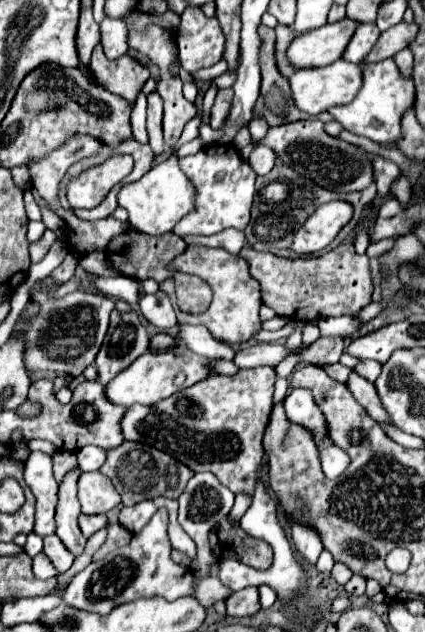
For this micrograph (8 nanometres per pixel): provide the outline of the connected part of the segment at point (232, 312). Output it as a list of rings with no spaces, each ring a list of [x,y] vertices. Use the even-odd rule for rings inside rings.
[[[187,246],[179,258],[171,264],[171,270],[181,270],[187,274],[197,274],[203,280],[209,282],[213,290],[213,302],[203,314],[187,314],[181,312],[177,306],[175,298],[175,312],[179,322],[191,322],[191,324],[203,324],[209,328],[215,340],[231,344],[231,346],[241,346],[247,344],[259,330],[261,330],[261,318],[259,318],[259,308],[263,306],[261,302],[261,292],[259,292],[259,282],[249,274],[249,264],[237,254],[231,254],[223,248],[207,248],[207,246]]]

